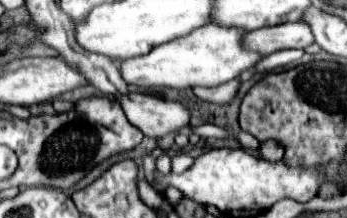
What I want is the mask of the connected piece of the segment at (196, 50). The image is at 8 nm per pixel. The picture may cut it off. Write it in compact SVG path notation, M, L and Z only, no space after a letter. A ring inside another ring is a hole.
M209 24L191 32L189 36L173 42L159 44L147 56L137 56L121 62L121 76L127 84L139 88L195 88L195 86L219 86L229 80L237 80L245 70L255 68L263 60L259 52L245 48L245 30Z

